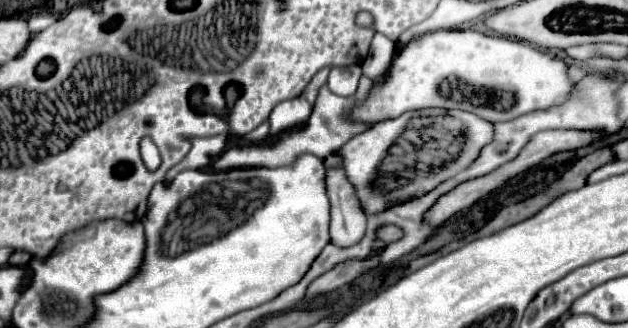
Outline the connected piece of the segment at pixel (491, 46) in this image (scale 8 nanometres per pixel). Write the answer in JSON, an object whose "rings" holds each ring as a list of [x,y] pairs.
{"rings":[[[435,31],[435,33],[427,33],[419,39],[413,39],[409,41],[399,53],[397,57],[393,59],[389,71],[377,79],[373,83],[373,89],[371,89],[371,95],[365,103],[361,103],[361,107],[357,107],[353,111],[353,115],[357,115],[357,119],[365,119],[365,123],[377,123],[381,119],[389,119],[389,117],[399,117],[401,113],[405,111],[413,111],[413,109],[425,109],[425,107],[445,107],[445,109],[461,109],[461,111],[469,111],[485,121],[491,121],[491,123],[497,123],[497,121],[509,121],[509,119],[515,119],[519,115],[525,115],[525,113],[531,113],[531,111],[539,111],[539,109],[547,109],[547,107],[553,107],[553,105],[559,105],[565,101],[565,97],[569,95],[569,91],[573,89],[573,85],[569,83],[567,79],[567,65],[555,57],[551,57],[549,53],[541,53],[537,49],[533,49],[529,43],[523,43],[523,41],[511,41],[511,39],[505,39],[505,37],[491,37],[491,35],[483,35],[479,31]]]}

